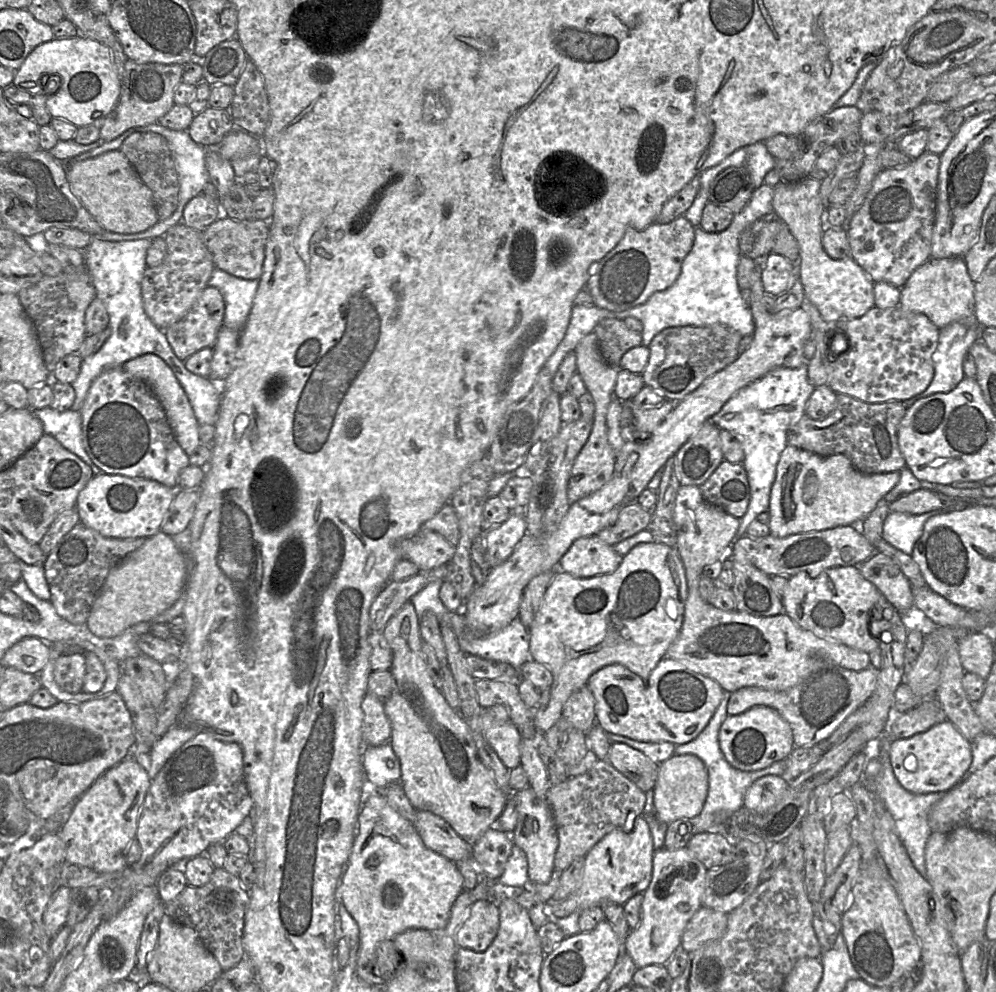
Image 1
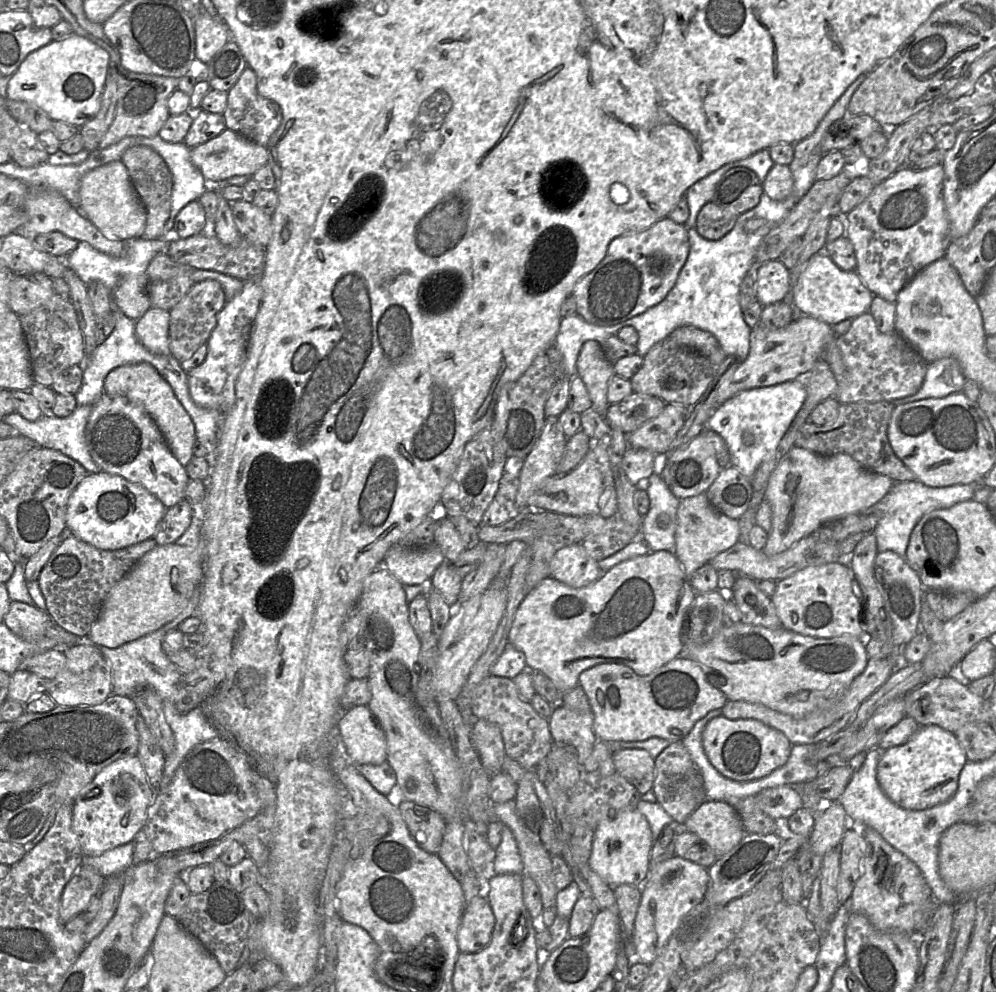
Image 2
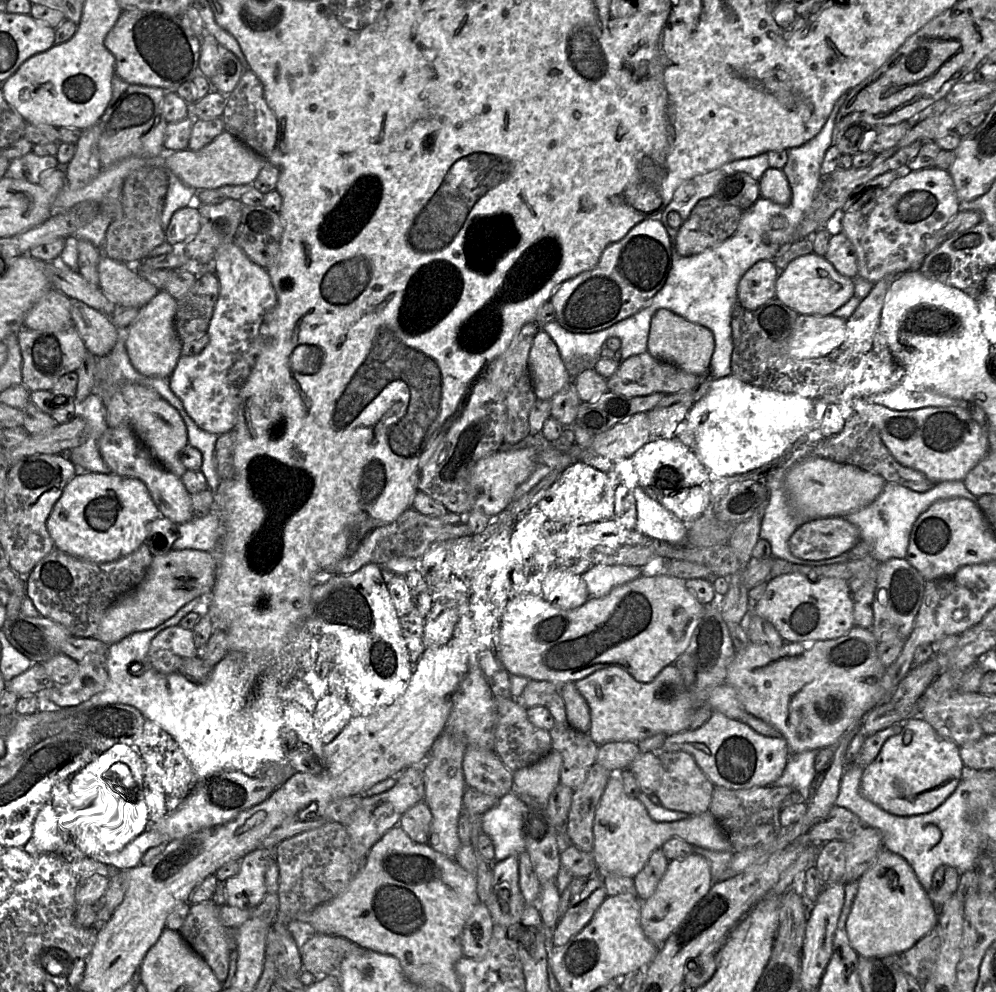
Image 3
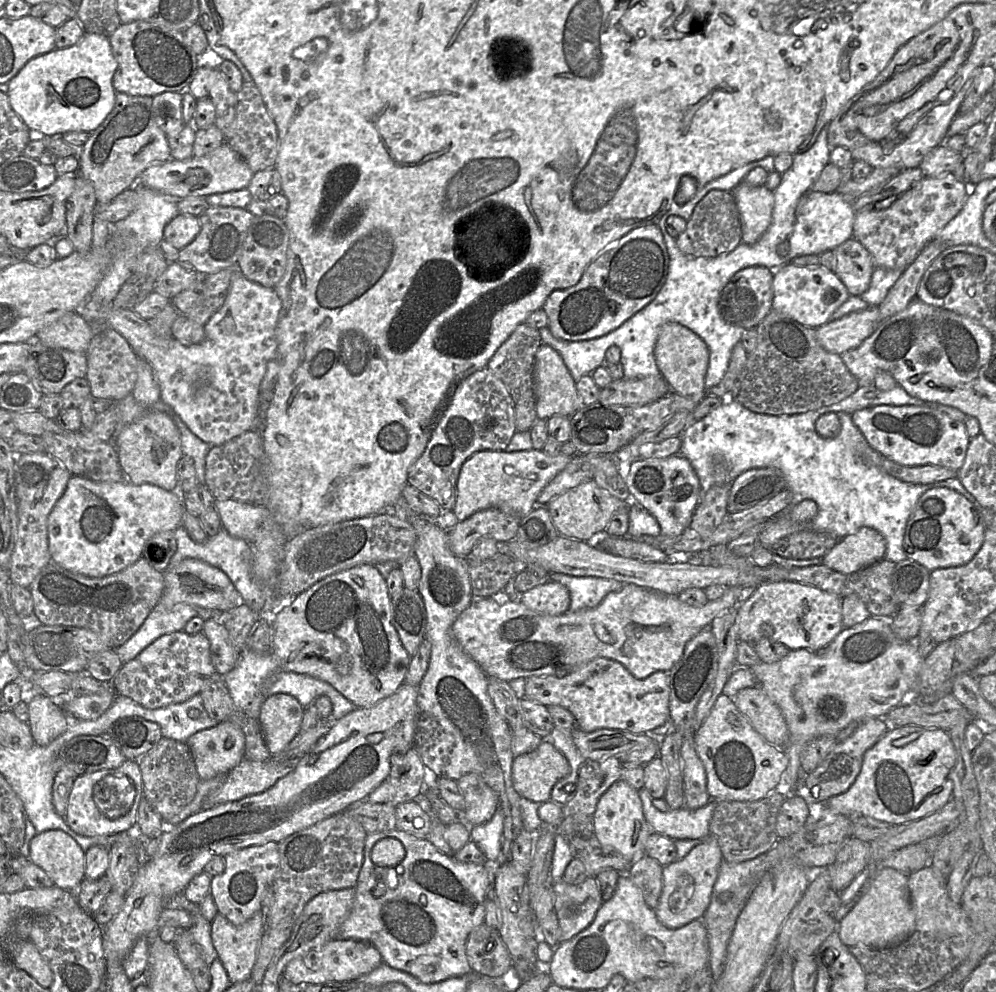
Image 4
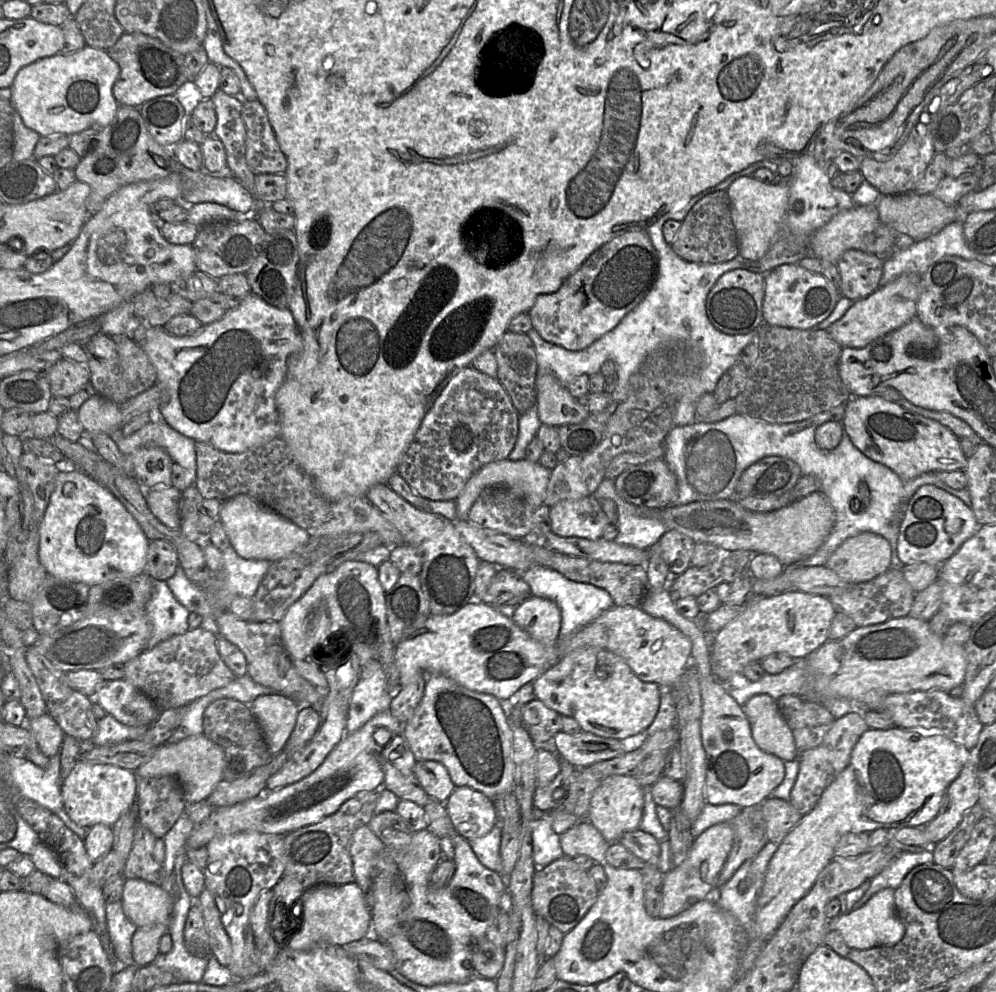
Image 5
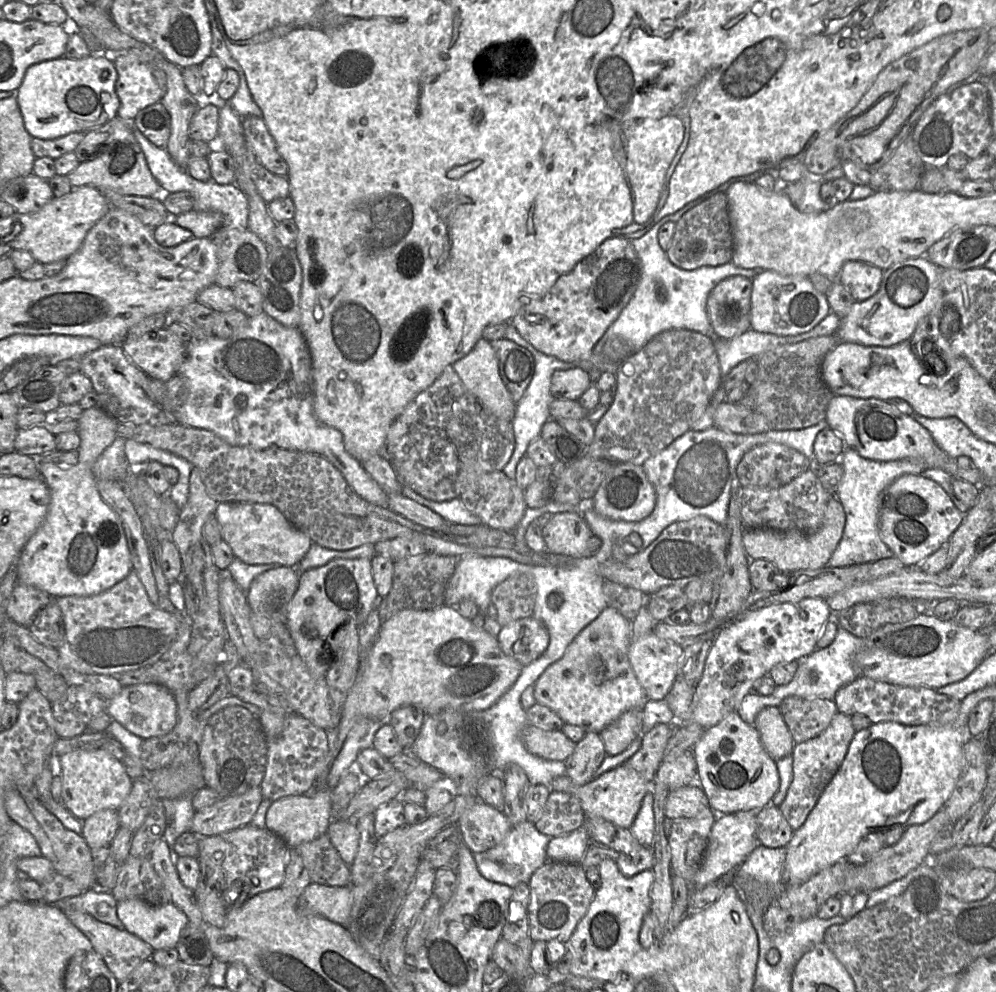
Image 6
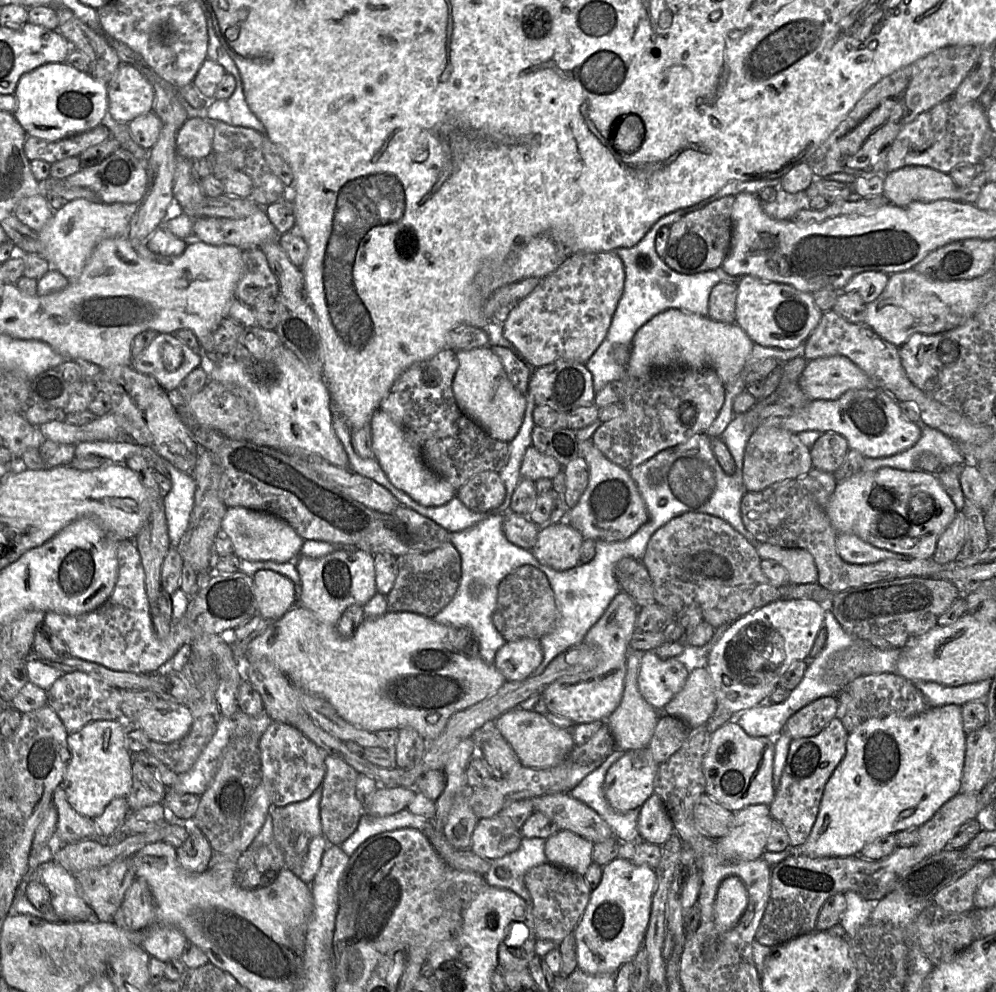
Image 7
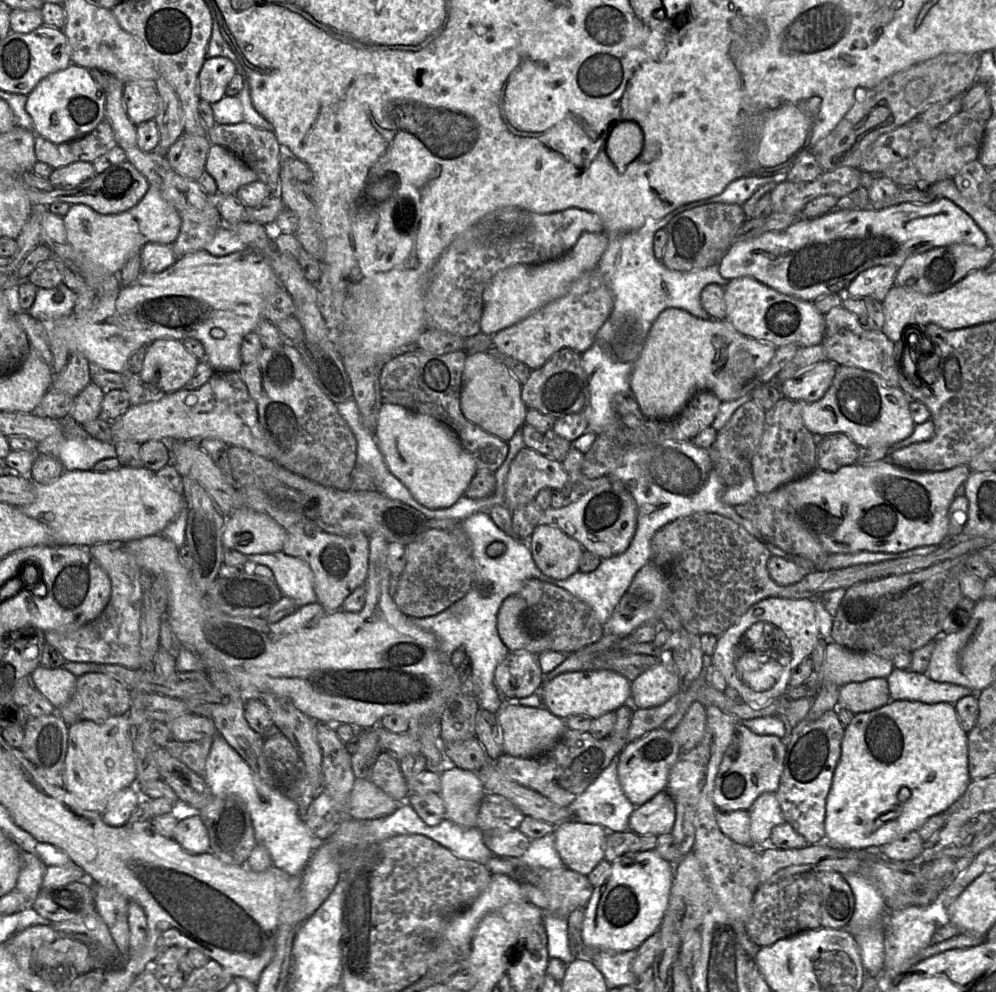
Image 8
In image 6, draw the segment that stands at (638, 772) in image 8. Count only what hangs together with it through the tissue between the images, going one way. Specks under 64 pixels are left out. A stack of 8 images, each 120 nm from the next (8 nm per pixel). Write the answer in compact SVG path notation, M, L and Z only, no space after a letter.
M626 763L604 772L585 785L575 785L568 776L556 778L551 785L551 790L568 792L577 796L586 817L602 818L622 828L630 828L644 796L650 789L650 783Z

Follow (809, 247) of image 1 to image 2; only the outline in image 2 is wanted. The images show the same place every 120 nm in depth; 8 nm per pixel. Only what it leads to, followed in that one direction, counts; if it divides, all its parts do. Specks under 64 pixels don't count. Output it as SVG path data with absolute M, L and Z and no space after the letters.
M825 251L809 259L792 287L792 296L793 307L799 314L814 317L830 326L868 312L874 297L856 271L840 269Z

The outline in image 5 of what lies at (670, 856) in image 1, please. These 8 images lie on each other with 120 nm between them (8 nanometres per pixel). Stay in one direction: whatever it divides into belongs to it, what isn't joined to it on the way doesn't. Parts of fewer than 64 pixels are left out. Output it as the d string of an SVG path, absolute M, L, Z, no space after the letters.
M729 821L715 824L694 839L687 855L664 875L663 900L660 917L671 918L694 903L710 897L717 878L732 849L734 831Z

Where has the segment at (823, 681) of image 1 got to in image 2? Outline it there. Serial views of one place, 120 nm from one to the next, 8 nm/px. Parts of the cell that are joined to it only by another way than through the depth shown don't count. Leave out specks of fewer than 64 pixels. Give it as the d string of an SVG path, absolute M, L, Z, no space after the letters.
M891 656L883 659L869 658L864 671L852 681L850 686L841 695L832 699L821 700L813 711L800 719L775 711L759 703L730 700L722 708L722 715L730 720L755 719L761 721L765 725L781 731L790 740L792 745L817 744L846 728L856 708L877 690L893 672L894 661Z

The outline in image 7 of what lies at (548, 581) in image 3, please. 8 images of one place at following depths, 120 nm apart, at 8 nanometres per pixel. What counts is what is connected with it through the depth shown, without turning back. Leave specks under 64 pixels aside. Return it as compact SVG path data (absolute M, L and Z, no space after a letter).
M522 638L506 642L496 652L494 665L506 681L522 681L532 676L542 660L540 639Z

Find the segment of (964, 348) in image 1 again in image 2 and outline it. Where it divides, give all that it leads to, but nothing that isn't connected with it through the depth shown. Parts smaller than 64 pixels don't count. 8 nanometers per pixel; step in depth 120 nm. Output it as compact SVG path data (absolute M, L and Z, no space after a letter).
M941 358L929 364L923 384L915 394L896 399L892 403L897 406L925 398L943 398L952 393L964 392L965 380L955 358Z

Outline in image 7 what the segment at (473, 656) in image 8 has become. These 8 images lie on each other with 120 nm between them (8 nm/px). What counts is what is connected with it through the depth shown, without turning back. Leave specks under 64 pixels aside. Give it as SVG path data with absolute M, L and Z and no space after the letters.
M493 514L466 530L450 533L450 541L461 557L461 580L449 604L431 617L456 629L471 629L479 643L479 656L490 664L494 664L496 652L507 642L492 621L492 615L497 610L500 582L522 565L532 565L539 570L542 567L531 550L521 548L506 538L503 532L504 516Z

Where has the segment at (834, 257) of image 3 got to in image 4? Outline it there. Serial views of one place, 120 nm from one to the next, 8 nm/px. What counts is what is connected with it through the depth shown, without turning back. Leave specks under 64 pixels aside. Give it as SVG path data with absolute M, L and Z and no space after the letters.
M854 237L833 250L836 255L835 273L852 296L861 296L870 287L872 275L876 269L871 253Z

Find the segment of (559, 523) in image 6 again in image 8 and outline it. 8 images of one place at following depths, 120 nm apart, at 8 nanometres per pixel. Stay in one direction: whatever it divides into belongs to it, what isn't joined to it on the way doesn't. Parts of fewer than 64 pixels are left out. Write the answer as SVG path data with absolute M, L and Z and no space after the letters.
M539 524L529 540L533 559L543 574L564 580L579 571L584 549L561 529Z

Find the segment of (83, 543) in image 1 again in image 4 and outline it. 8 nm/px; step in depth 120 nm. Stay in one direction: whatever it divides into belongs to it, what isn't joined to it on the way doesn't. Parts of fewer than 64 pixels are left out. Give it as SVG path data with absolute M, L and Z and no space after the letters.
M142 556L123 570L100 578L73 573L51 561L30 586L33 613L43 625L92 630L111 649L123 645L142 626L163 590L164 573L156 571Z

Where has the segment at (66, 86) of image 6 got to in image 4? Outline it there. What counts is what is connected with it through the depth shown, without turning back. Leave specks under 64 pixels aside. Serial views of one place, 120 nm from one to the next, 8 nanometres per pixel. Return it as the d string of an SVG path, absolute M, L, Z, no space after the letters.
M85 33L73 46L55 48L29 60L8 82L7 95L12 109L34 136L43 138L71 131L91 133L114 107L113 76L117 68L109 37Z

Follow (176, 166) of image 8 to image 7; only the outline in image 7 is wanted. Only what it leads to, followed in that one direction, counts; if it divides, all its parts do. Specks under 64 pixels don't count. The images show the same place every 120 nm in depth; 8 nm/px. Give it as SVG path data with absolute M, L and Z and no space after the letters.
M207 117L188 118L176 135L177 153L191 161L213 154L213 122Z

